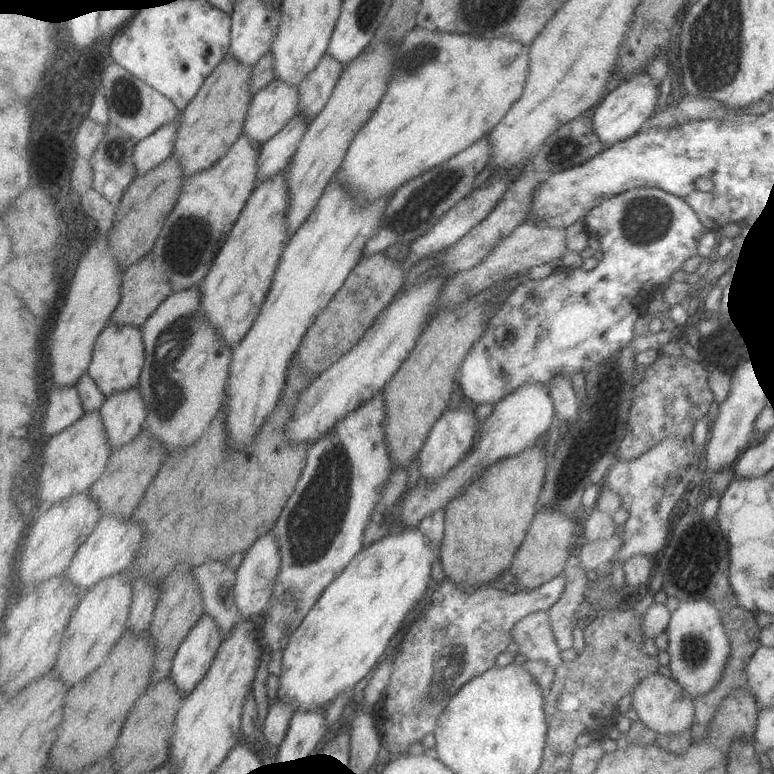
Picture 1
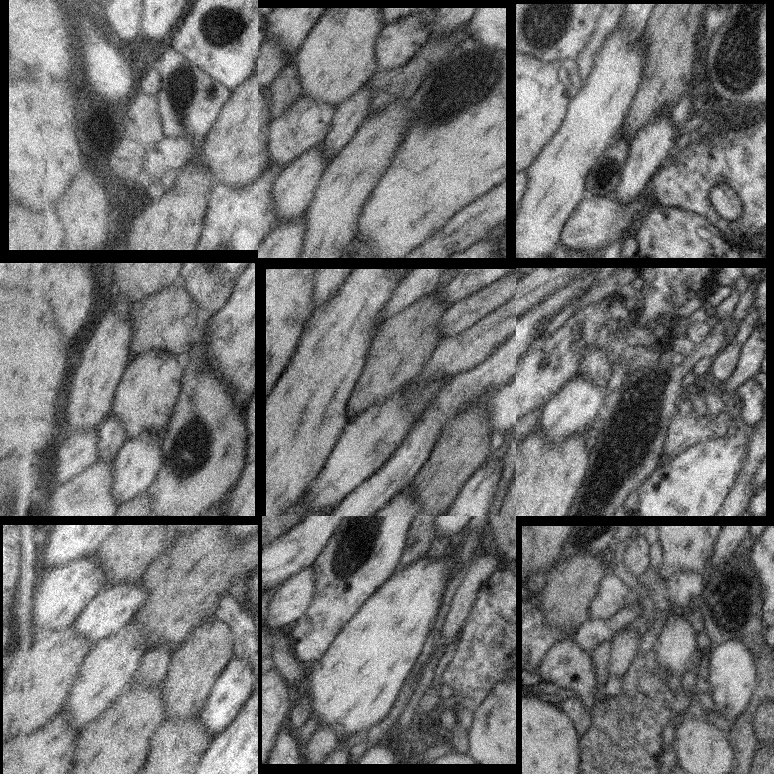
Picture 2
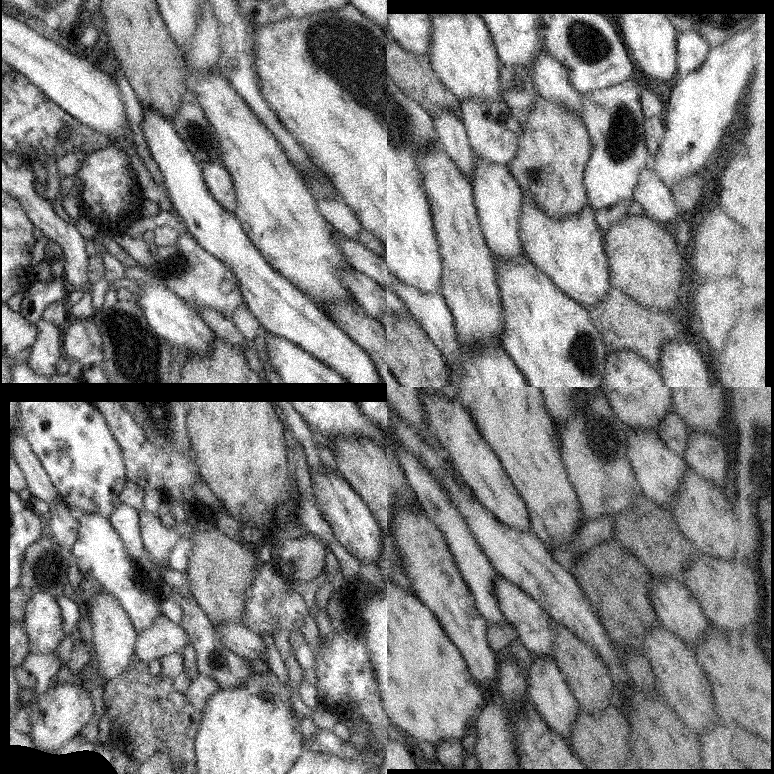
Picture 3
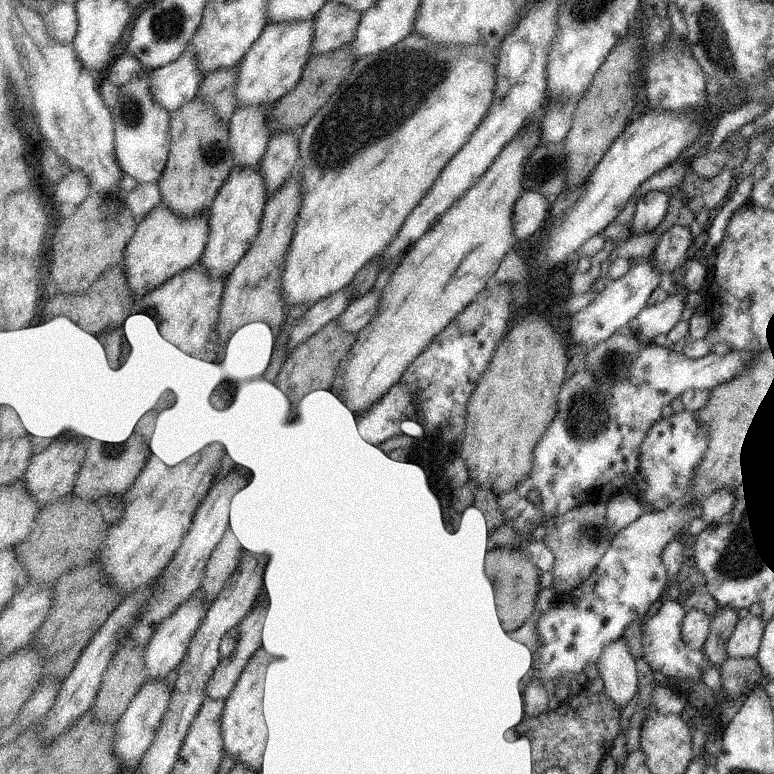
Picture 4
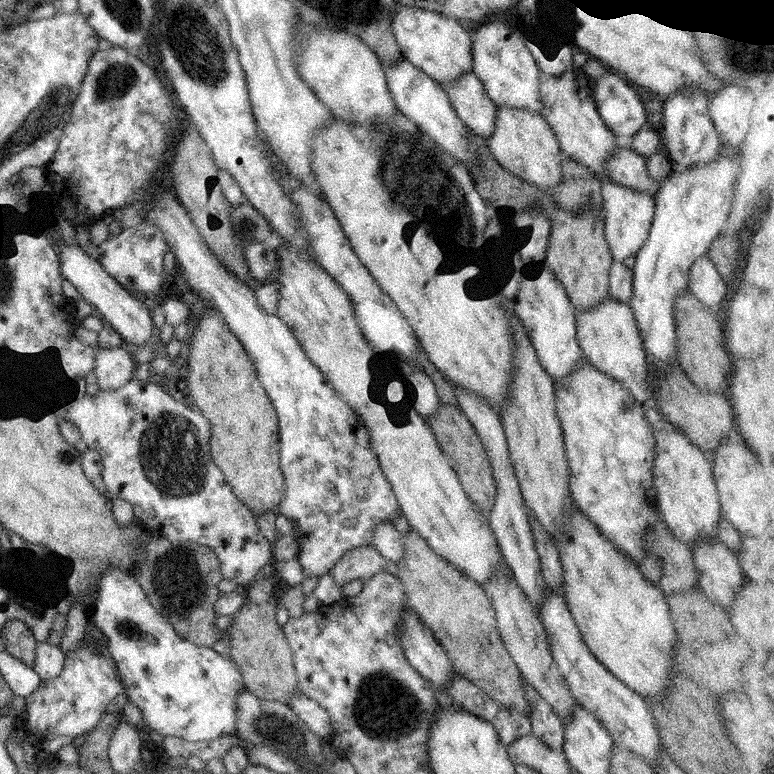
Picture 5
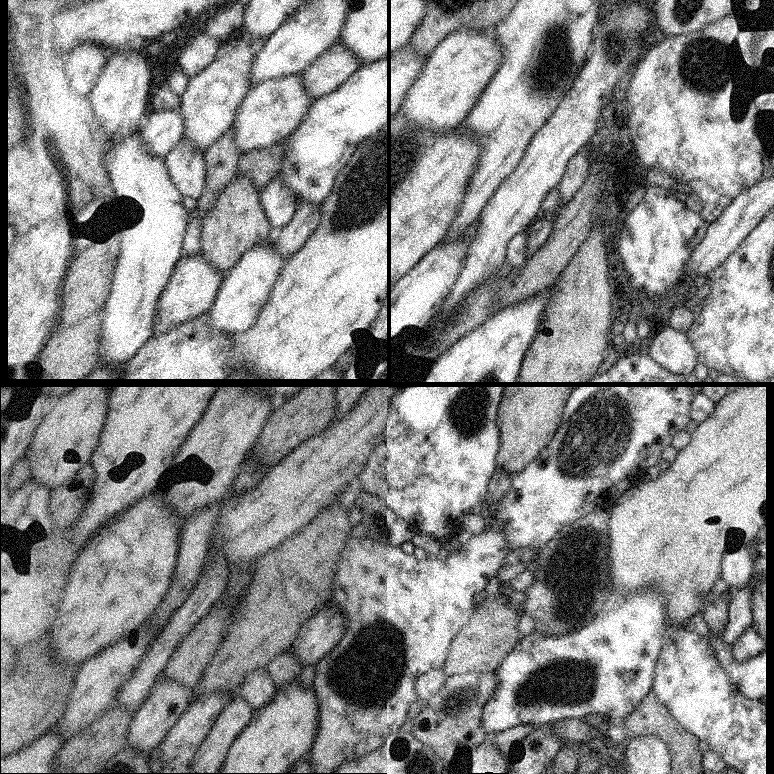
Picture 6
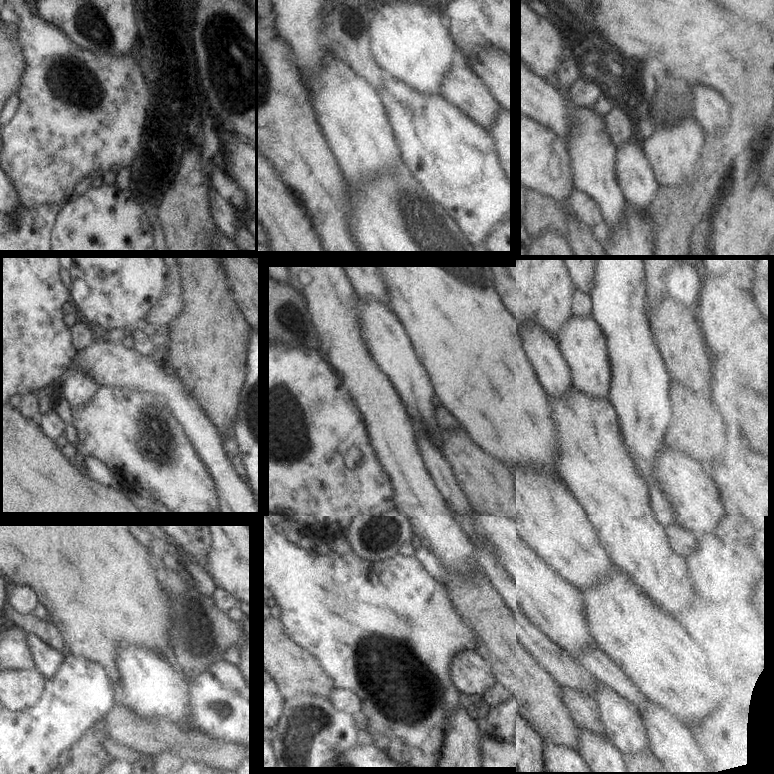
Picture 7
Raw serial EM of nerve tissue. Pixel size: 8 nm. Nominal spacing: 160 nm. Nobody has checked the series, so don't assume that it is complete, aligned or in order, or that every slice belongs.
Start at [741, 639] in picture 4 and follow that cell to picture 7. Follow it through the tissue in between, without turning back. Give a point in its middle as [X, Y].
[16, 690]

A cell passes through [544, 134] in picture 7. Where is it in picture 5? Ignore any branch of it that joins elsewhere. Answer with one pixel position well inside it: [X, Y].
[522, 144]

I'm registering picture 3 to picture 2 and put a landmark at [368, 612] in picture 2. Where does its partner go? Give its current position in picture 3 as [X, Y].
[401, 590]

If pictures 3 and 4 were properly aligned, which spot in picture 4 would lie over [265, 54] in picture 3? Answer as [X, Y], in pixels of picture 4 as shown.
[506, 71]

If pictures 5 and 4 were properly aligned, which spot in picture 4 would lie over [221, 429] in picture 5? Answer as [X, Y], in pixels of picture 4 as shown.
[538, 384]

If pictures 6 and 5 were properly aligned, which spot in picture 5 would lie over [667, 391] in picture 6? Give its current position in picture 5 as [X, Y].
[108, 411]

